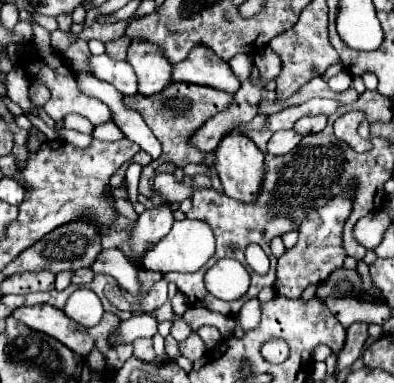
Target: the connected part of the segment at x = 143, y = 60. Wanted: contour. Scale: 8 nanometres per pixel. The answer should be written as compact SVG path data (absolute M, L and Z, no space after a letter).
M135 39L127 51L127 61L137 73L141 95L155 95L173 83L173 65L165 59L163 49L151 41Z

